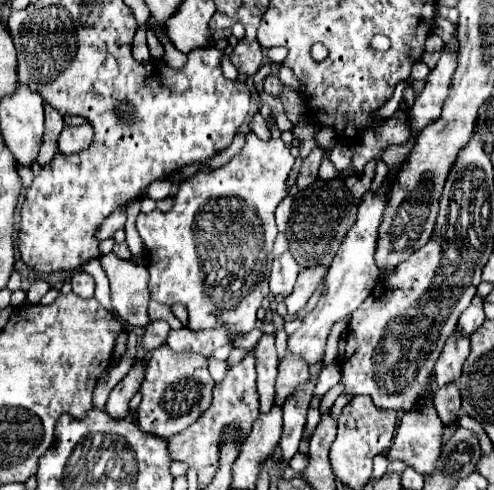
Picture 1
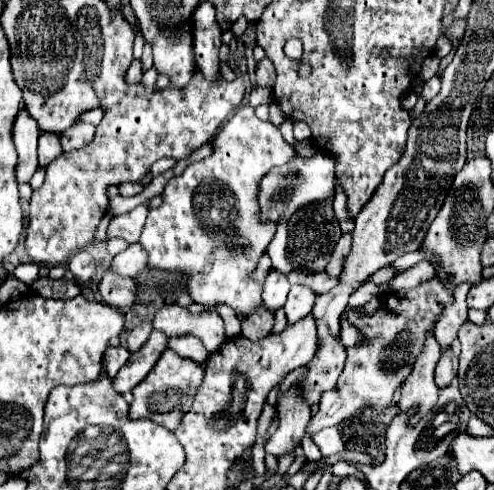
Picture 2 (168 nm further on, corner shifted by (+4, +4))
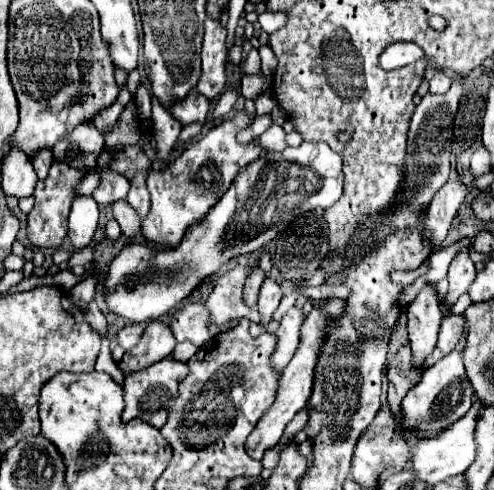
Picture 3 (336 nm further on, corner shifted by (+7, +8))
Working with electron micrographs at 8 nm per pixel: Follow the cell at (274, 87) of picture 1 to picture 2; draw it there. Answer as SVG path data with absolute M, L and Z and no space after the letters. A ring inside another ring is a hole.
M268 58L258 62L258 66L256 66L256 80L258 80L258 86L262 86L262 88L272 88L272 84L276 82L274 64Z

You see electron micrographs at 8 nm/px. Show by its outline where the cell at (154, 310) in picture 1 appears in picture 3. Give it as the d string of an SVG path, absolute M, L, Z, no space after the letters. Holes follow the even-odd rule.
M203 302L185 304L171 316L169 326L177 342L189 340L197 346L203 346L205 342L209 342L213 336L219 334L219 326L209 324L209 312Z

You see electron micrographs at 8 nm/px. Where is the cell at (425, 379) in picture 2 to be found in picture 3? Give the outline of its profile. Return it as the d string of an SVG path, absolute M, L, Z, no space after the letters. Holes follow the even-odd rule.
M425 284L415 300L407 308L407 330L409 330L409 344L413 350L413 362L423 364L427 356L433 352L437 344L437 334L439 334L439 324L443 318L439 300L437 300L437 290L433 284Z

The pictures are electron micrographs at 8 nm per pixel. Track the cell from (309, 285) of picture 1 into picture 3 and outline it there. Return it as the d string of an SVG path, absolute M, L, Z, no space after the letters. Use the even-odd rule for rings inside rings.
M297 306L289 308L289 312L281 318L281 326L275 332L277 334L277 348L271 358L271 368L275 368L277 372L281 372L289 364L289 360L293 358L295 348L299 344L301 324L303 324L303 312Z

